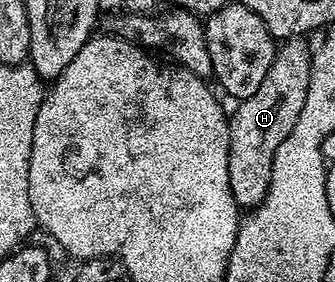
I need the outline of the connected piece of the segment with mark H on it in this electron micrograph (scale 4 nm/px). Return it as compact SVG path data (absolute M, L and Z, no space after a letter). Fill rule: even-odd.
M304 37L281 40L274 55L274 63L270 63L270 71L266 71L266 79L262 79L258 91L254 91L254 95L250 95L246 100L239 102L239 104L235 106L237 108L236 110L231 110L228 123L228 130L230 131L230 159L228 160L228 170L230 171L230 191L234 195L237 206L255 207L259 205L260 200L264 198L266 191L270 187L270 171L274 167L274 151L278 151L278 147L282 147L282 139L286 139L286 135L290 135L290 131L294 131L294 123L298 123L298 115L302 115L302 103L306 103L306 91L310 87L312 54L314 52L313 46L308 46L306 42L307 40L305 40Z

